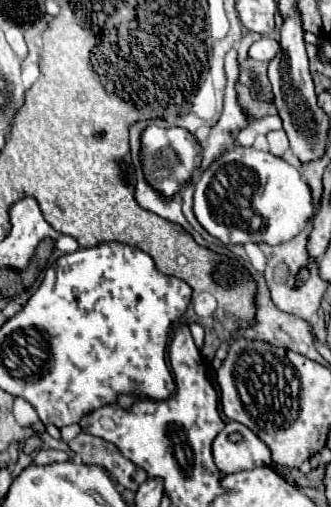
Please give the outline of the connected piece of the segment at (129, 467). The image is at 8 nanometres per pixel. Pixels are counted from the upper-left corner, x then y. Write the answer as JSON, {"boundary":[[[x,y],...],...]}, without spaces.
{"boundary":[[[80,432],[70,442],[70,448],[86,464],[98,464],[98,466],[106,468],[118,480],[118,484],[124,486],[126,490],[136,490],[148,478],[144,468],[136,466],[132,460],[122,456],[118,446],[114,446],[112,442],[106,442],[106,440],[98,438],[98,436]]]}

